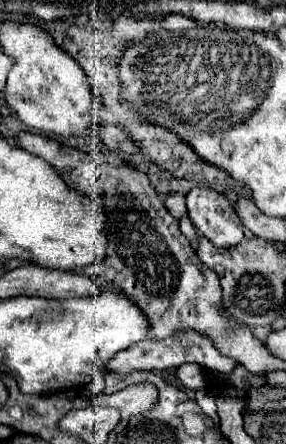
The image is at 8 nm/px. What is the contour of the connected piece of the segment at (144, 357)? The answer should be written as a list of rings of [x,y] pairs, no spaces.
[[[188,332],[182,336],[172,336],[166,340],[146,340],[132,344],[128,350],[118,352],[114,360],[108,360],[106,364],[98,366],[92,376],[104,376],[108,372],[118,372],[118,374],[132,374],[132,372],[142,372],[142,370],[168,370],[168,368],[178,368],[184,362],[198,362],[211,372],[228,374],[236,367],[236,361],[232,358],[221,355],[210,338],[198,334],[198,332]]]

